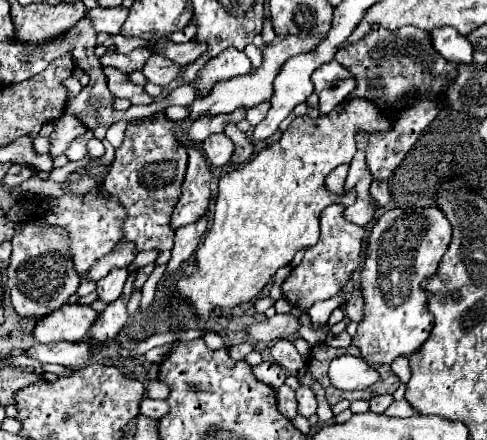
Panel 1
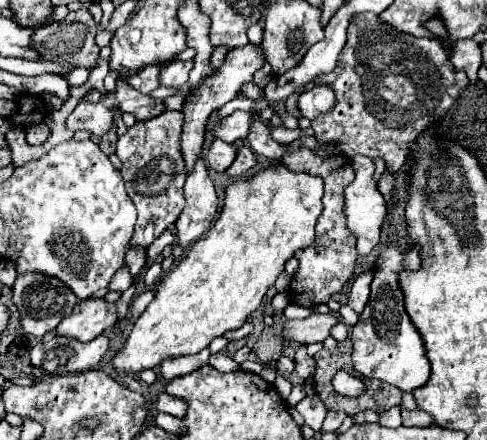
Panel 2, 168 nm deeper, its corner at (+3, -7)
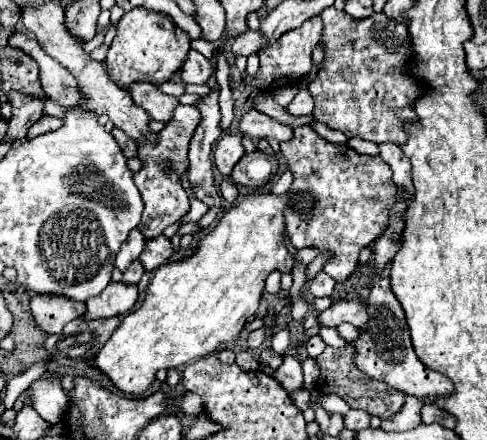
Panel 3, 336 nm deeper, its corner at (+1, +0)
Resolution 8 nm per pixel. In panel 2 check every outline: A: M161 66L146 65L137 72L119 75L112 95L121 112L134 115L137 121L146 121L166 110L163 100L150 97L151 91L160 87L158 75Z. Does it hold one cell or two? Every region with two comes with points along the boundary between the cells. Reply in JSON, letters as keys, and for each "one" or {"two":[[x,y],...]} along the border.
{"A":{"two":[[123,75],[123,78],[131,86],[148,94]]}}

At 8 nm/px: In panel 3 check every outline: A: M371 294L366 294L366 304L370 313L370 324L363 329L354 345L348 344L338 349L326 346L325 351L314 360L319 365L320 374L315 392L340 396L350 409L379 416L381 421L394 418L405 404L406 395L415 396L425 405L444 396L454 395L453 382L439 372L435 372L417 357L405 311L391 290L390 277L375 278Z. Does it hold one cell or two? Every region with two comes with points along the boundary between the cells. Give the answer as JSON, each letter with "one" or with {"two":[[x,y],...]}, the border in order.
{"A":{"two":[[354,345],[353,360],[359,370],[405,395]]}}

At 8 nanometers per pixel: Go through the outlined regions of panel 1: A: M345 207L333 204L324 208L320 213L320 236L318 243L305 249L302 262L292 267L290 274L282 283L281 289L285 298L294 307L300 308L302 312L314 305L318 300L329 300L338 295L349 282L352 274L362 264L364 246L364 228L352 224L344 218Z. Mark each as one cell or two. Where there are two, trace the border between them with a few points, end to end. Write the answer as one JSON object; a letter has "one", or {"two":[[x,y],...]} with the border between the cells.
{"A":"one"}

